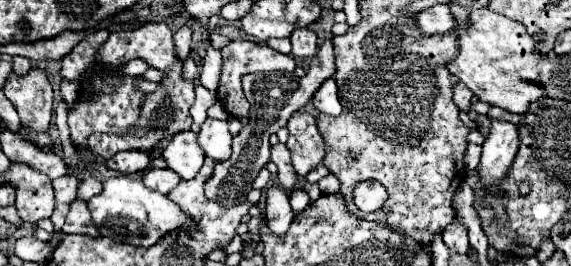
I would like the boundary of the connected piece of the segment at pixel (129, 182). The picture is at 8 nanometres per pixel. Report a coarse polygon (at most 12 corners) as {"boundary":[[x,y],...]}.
{"boundary":[[122,174],[88,200],[100,236],[144,248],[192,226],[170,198]]}

